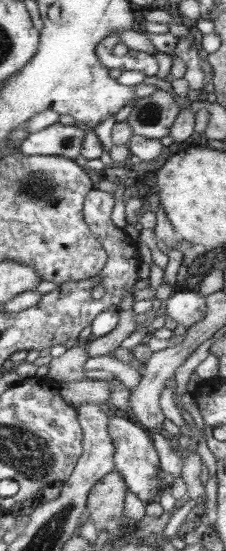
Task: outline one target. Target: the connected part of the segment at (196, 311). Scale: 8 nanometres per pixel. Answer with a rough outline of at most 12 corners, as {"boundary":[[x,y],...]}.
{"boundary":[[183,288],[166,301],[166,316],[188,329],[206,314],[206,299]]}

